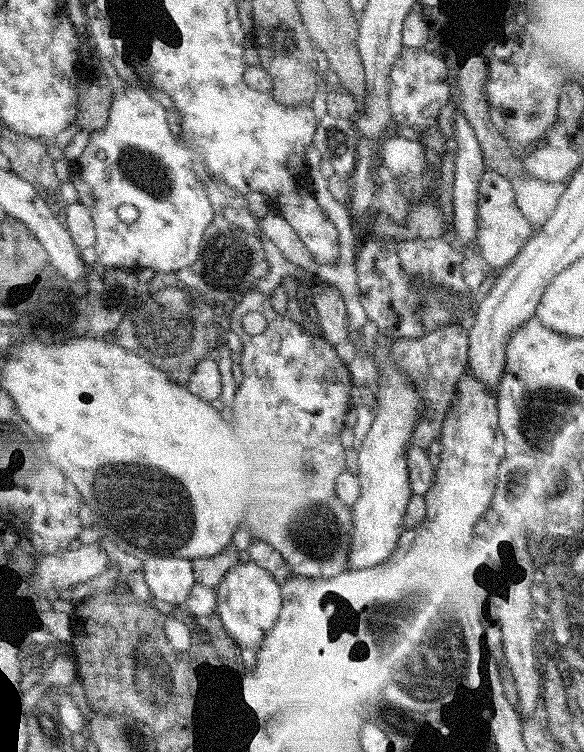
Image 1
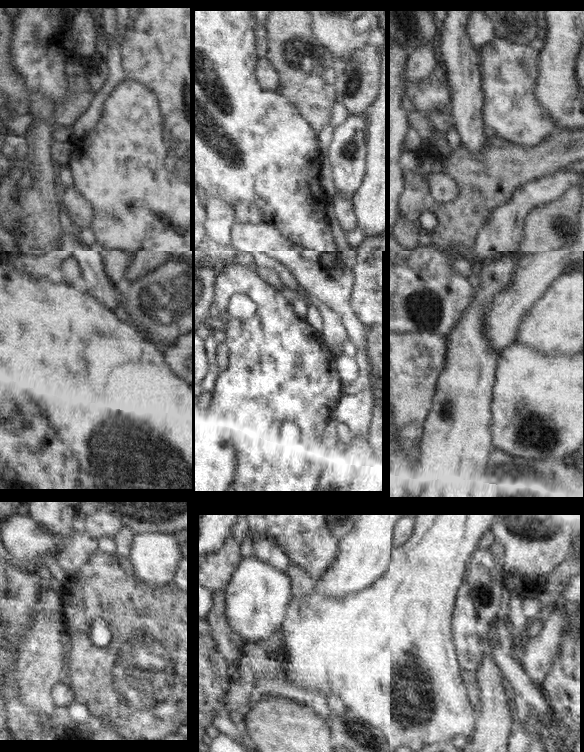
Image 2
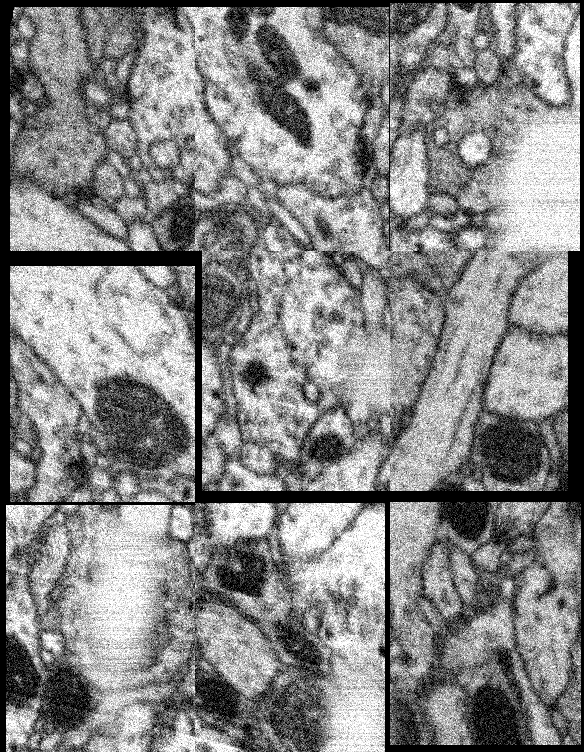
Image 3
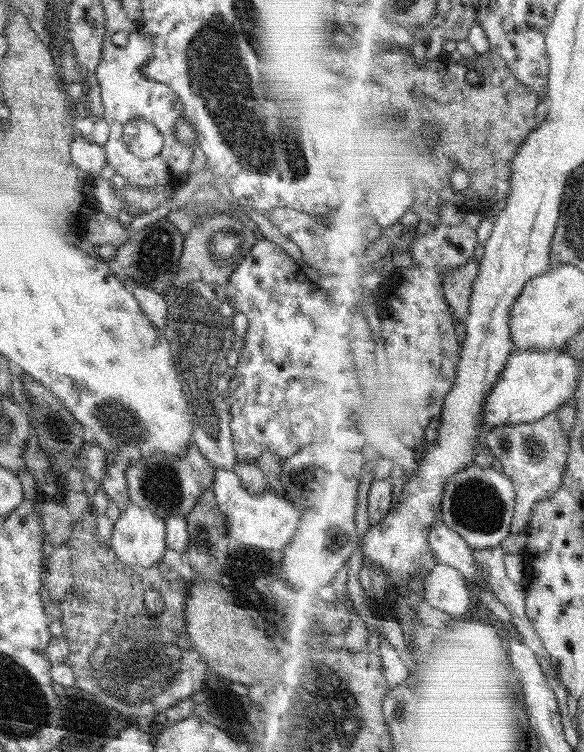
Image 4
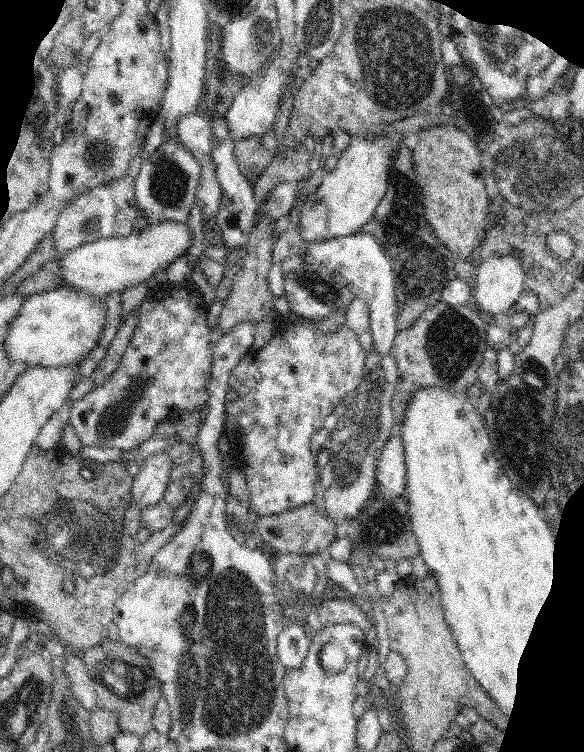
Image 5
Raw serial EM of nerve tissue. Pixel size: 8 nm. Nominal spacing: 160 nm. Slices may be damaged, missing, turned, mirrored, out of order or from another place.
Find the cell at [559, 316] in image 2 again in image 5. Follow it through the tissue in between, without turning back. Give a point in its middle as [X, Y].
[58, 327]

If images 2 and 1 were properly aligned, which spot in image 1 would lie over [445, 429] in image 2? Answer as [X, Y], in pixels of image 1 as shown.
[453, 428]

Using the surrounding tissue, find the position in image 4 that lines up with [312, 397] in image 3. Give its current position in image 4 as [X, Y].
[307, 426]

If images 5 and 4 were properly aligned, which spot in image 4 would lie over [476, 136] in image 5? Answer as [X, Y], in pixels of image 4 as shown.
[208, 674]

